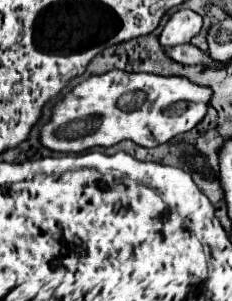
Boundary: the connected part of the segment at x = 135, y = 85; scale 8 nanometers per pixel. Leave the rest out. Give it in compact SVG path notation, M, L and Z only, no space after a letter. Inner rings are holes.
M109 71L89 77L75 85L51 109L51 119L39 129L39 141L49 151L83 153L91 147L111 147L123 139L131 139L141 147L157 147L179 133L193 129L205 115L211 89L199 87L185 77L159 77L149 73ZM129 91L145 93L139 109L121 111L117 101Z

